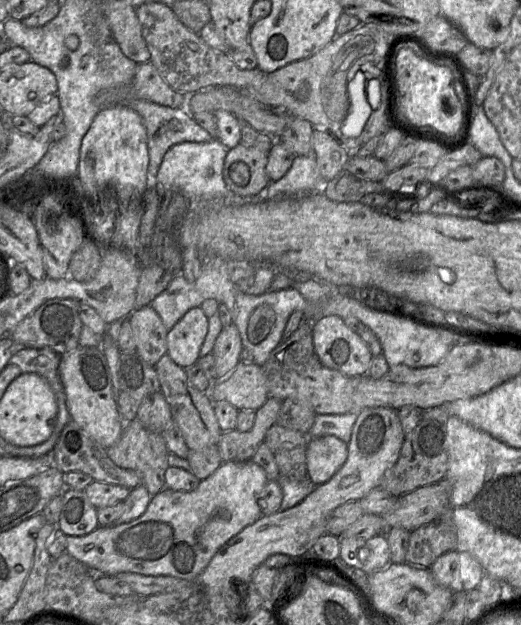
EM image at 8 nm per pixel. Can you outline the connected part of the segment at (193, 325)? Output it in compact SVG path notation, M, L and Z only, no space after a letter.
M200 306L191 308L168 331L166 354L184 369L196 365L207 331L208 317Z

